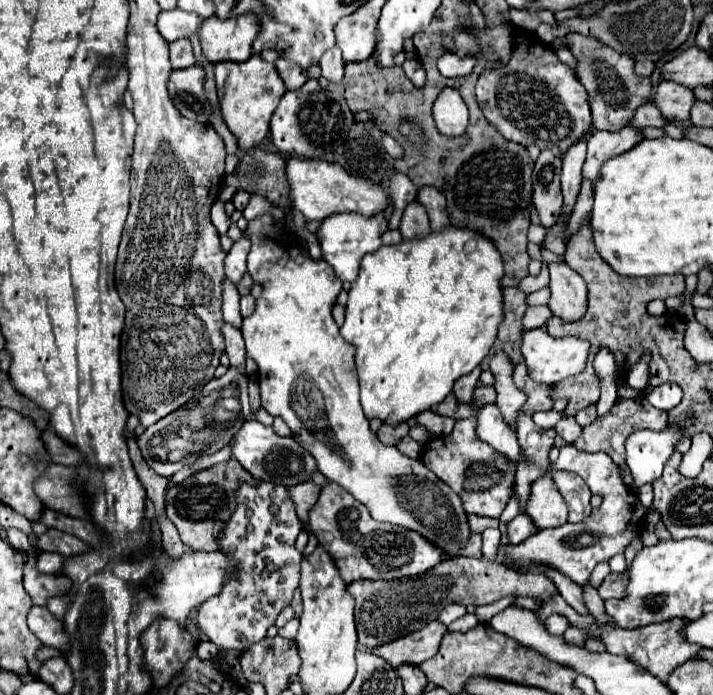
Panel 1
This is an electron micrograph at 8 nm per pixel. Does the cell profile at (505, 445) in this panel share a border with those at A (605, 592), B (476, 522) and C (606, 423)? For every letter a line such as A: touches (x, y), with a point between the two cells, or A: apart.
A: apart
B: apart
C: apart

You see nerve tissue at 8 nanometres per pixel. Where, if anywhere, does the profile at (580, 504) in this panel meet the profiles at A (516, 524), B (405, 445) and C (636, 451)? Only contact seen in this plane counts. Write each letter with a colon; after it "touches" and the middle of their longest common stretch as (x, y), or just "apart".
A: apart
B: apart
C: apart

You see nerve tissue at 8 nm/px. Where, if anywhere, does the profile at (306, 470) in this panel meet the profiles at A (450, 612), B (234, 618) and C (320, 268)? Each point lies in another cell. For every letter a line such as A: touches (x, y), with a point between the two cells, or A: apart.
A: apart
B: touches (273, 482)
C: touches (305, 450)

